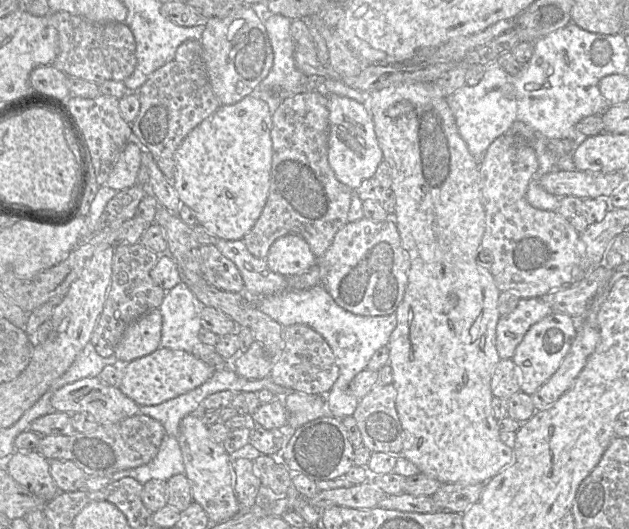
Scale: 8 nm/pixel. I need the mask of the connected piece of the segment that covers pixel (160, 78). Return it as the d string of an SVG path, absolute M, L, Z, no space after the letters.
M184 41L177 48L173 59L155 70L137 94L140 111L131 125L133 140L145 152L151 153L161 172L172 182L176 150L196 126L221 106L209 82L200 41Z

